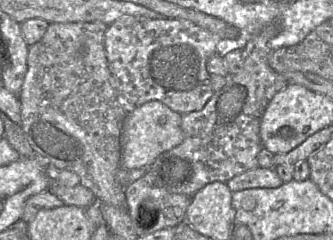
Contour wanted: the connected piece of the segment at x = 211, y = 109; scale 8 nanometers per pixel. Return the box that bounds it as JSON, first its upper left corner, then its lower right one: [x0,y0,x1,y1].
[147,23,289,196]

